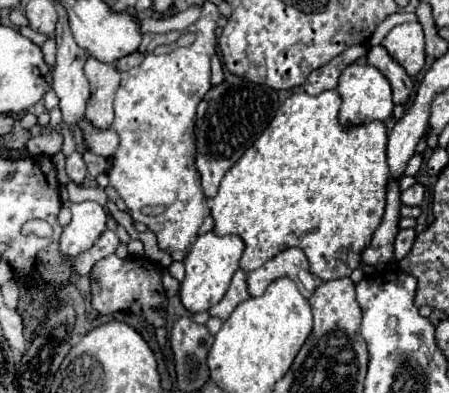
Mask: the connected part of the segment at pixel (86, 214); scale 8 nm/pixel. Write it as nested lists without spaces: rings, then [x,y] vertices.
[[[95,201],[73,203],[71,213],[73,213],[73,219],[63,229],[59,239],[59,253],[61,257],[67,257],[67,259],[73,259],[79,253],[91,249],[91,245],[105,231],[105,221],[107,221],[105,209]]]

